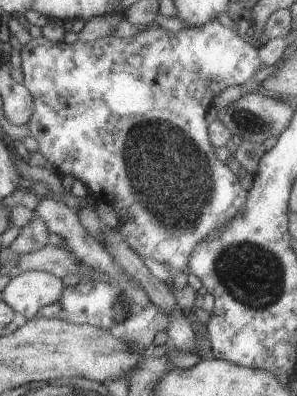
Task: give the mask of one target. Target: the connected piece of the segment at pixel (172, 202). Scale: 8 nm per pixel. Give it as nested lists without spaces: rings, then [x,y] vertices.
[[[222,19],[208,21],[200,28],[184,28],[178,32],[165,30],[157,25],[144,27],[141,31],[130,38],[118,38],[117,36],[106,36],[93,40],[92,42],[76,42],[69,44],[64,41],[52,42],[44,36],[31,38],[22,45],[20,51],[21,64],[24,80],[23,84],[31,92],[34,99],[34,112],[28,121],[30,135],[35,137],[39,143],[38,151],[48,161],[48,167],[53,167],[59,176],[71,173],[75,181],[81,181],[88,187],[89,195],[98,203],[107,203],[115,210],[118,217],[117,231],[126,239],[126,242],[143,259],[151,258],[169,267],[173,274],[182,271],[189,275],[188,257],[193,248],[202,239],[205,239],[213,230],[227,223],[244,206],[248,191],[243,190],[239,183],[239,177],[231,167],[215,156],[215,147],[211,143],[208,134],[208,125],[205,113],[212,107],[213,98],[229,85],[239,85],[249,82],[257,69],[265,66],[259,59],[259,46],[252,40],[241,38],[236,30],[230,27],[228,22]]]

